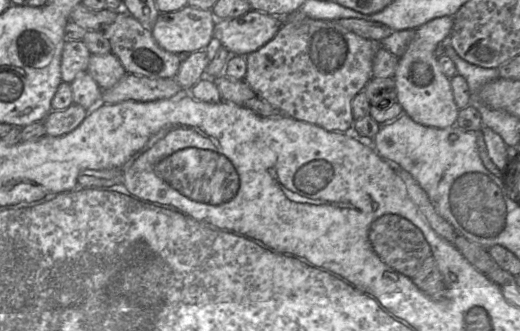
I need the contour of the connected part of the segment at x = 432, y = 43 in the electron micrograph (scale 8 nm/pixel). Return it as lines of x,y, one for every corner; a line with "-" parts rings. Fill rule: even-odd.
453,17
434,18
415,30
414,37
399,58
393,79
396,100
414,122
428,127
447,128
456,125
458,107
454,101
450,79
441,71
434,51
448,41

